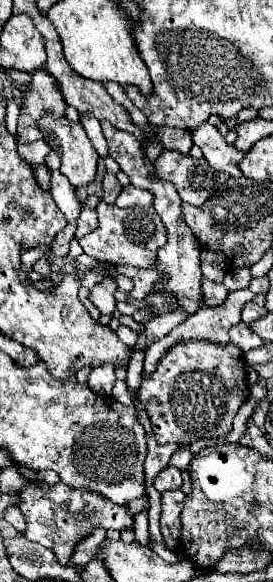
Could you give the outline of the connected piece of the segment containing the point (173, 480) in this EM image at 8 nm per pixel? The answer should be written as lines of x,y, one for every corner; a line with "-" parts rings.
168,466
168,468
164,468
156,478
154,478
154,488
162,494
162,492
166,492
166,490
178,490
182,486
182,476
180,476
180,472
176,470
176,468
172,468
172,466

